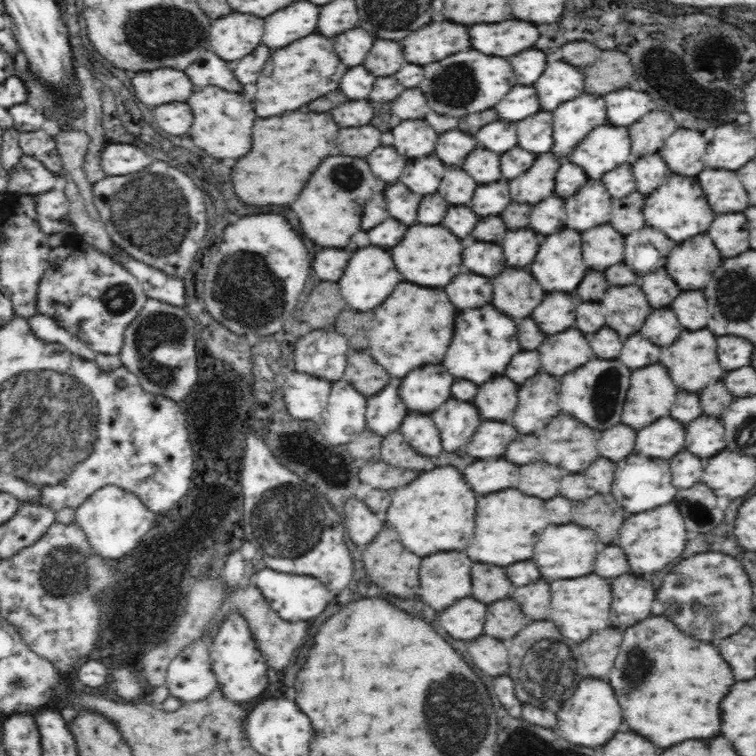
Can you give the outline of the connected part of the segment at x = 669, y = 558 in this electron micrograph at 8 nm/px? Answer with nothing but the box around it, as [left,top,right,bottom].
[618,502,686,574]

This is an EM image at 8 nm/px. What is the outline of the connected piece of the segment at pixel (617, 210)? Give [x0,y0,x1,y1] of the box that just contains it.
[610,192,646,234]

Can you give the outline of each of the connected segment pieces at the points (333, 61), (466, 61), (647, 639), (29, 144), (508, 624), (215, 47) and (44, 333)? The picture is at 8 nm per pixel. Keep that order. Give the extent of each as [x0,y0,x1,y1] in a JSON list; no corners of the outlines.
[[254,34,348,118],[420,50,516,116],[608,616,736,748],[18,129,62,176],[484,600,532,638],[210,14,264,60],[28,313,96,360]]

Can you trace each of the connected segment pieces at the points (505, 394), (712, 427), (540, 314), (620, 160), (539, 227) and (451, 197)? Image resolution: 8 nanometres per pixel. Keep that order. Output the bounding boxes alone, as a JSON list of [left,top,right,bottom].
[[474,378,518,420],[686,416,724,458],[532,292,574,334],[568,126,630,178],[530,196,566,234],[438,170,478,204]]

